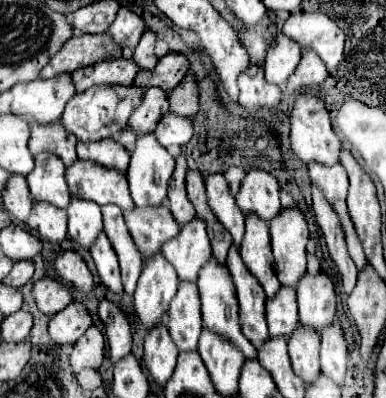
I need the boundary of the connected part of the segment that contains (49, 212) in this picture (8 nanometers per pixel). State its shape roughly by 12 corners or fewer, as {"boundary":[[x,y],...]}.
{"boundary":[[32,203],[26,223],[54,245],[66,239],[66,211]]}

